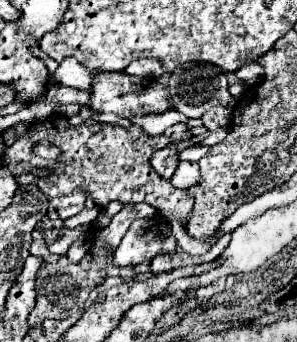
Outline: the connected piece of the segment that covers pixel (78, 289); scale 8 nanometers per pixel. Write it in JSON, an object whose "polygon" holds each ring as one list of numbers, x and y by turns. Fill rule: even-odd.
{"polygon":[[45,216,37,228,33,230,37,234,37,240,33,240,31,244,31,254,37,254,41,258,45,258,45,264,41,268,41,272,37,272,37,304,29,314,29,326,37,326,47,318,65,318,71,316,73,312,77,312,79,308,83,308,85,300,89,298,91,290,95,286,99,286,105,278,109,276,121,276,121,278,131,278,135,276,135,272,131,268,117,268,111,264,111,256,109,252,101,252,101,248,93,248,89,254,83,256,81,262,71,264,65,256,53,256,49,254,49,250,45,248,45,242,41,240,41,230,51,228,51,220,49,216]]}

